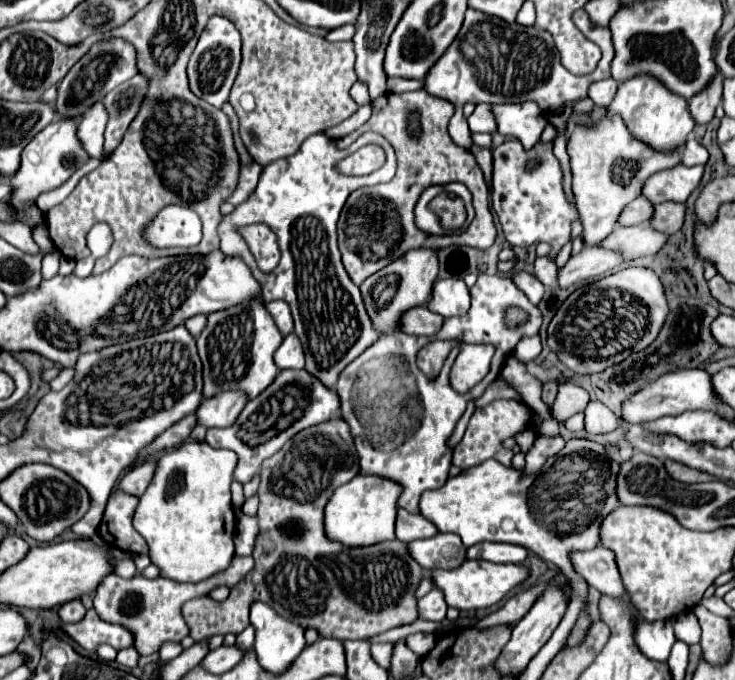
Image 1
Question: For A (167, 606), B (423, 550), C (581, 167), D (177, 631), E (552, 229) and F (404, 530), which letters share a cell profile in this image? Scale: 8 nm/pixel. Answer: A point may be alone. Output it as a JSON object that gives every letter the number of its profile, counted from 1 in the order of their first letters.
{"A":1,"B":2,"C":3,"D":1,"E":4,"F":5}

